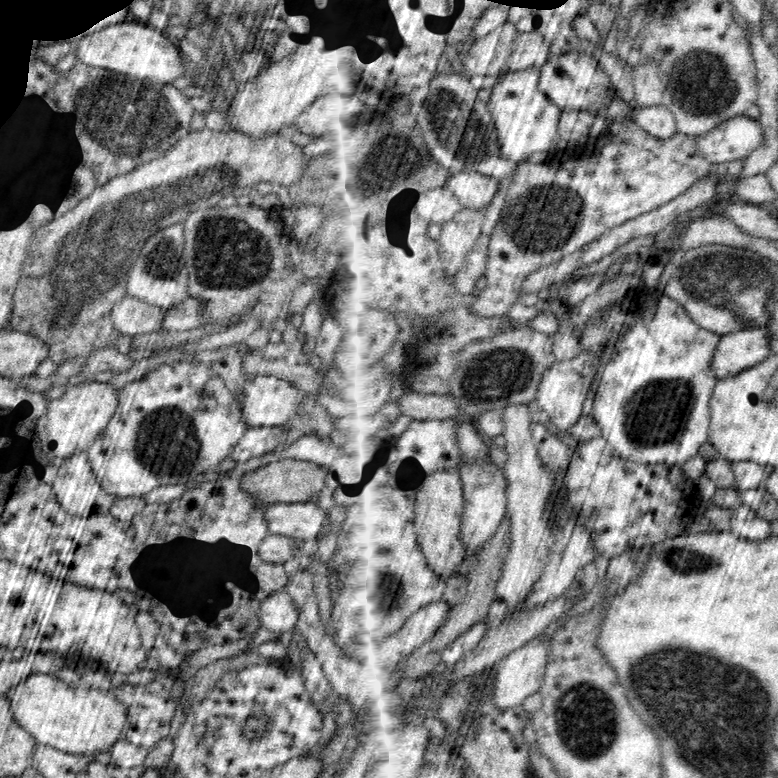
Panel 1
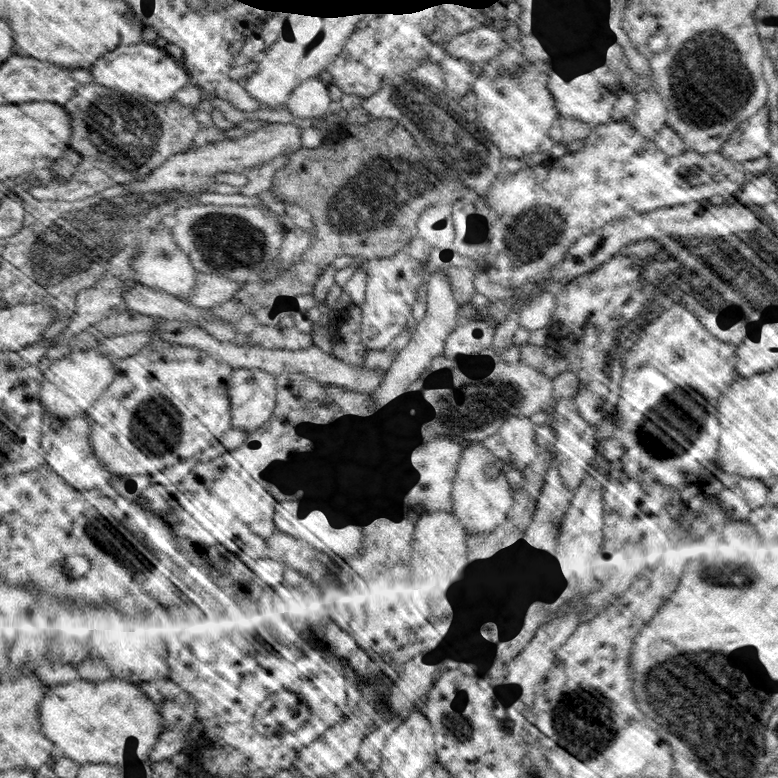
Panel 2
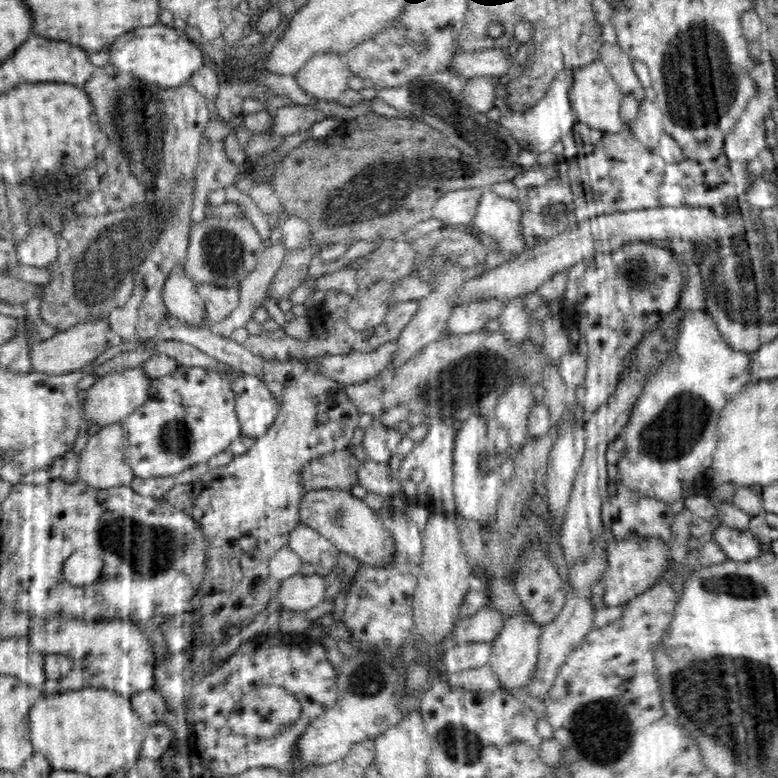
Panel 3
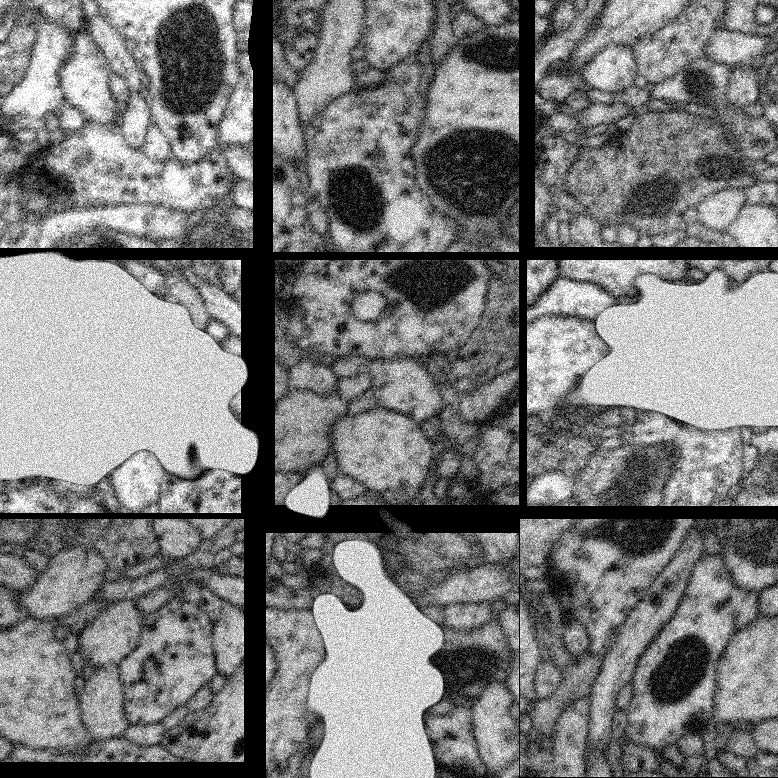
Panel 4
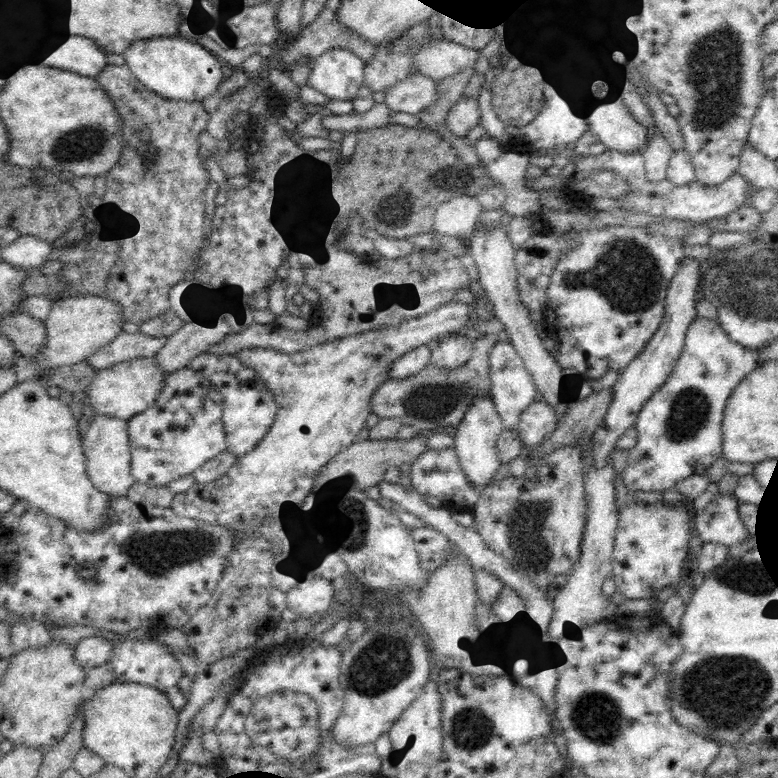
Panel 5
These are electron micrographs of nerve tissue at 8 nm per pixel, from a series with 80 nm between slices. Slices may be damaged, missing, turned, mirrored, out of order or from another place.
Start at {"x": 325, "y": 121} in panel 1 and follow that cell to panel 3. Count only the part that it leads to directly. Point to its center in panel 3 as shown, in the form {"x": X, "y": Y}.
{"x": 324, "y": 77}

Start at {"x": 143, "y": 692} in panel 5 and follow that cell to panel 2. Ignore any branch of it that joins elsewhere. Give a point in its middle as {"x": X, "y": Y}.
{"x": 107, "y": 723}

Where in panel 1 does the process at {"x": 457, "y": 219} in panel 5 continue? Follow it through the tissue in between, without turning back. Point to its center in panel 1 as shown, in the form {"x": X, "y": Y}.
{"x": 437, "y": 206}

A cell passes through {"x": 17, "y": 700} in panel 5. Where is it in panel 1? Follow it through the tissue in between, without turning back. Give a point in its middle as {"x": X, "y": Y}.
{"x": 2, "y": 750}

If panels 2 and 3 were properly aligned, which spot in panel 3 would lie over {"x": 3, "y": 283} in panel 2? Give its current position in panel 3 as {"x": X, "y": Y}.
{"x": 43, "y": 310}

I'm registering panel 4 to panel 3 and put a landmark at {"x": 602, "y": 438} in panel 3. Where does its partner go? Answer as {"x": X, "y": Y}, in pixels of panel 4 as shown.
{"x": 607, "y": 688}

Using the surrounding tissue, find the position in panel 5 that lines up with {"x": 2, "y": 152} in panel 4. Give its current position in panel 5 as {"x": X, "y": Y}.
{"x": 522, "y": 173}

